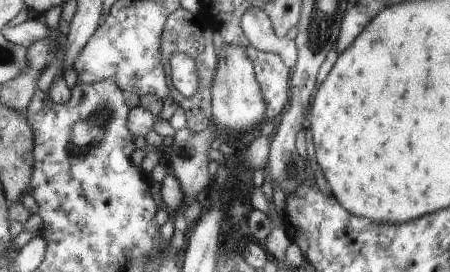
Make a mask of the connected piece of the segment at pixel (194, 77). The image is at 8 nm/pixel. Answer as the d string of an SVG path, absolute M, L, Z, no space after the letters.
M175 53L169 65L169 78L186 97L192 97L200 89L202 77L198 67L192 65L190 57L185 53Z

